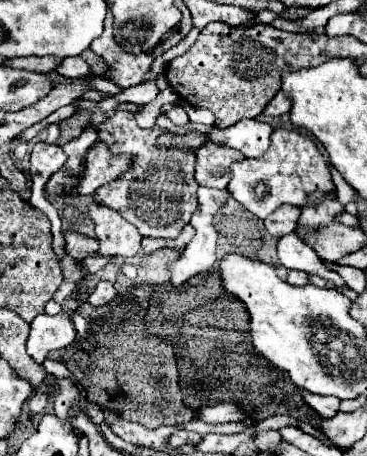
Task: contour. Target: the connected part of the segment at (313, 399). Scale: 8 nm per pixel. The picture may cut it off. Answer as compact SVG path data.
M302 391L302 397L304 401L314 409L318 411L324 419L330 419L338 413L338 407L340 407L340 401L336 397L324 397L324 395L314 395L314 393L308 393L308 391Z

